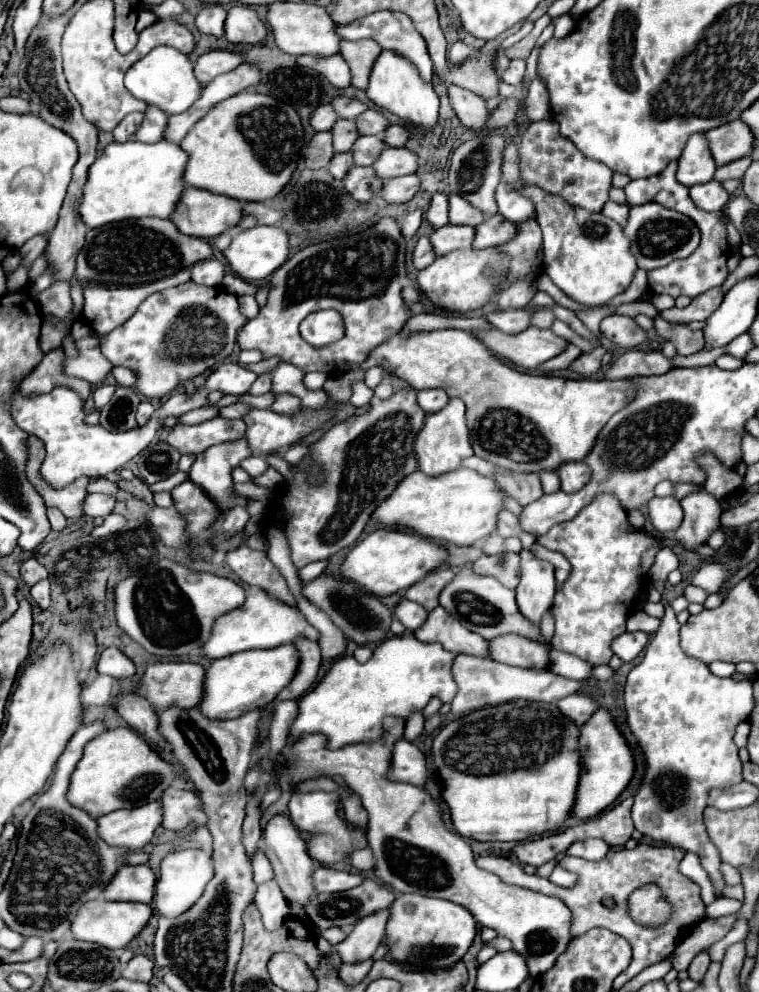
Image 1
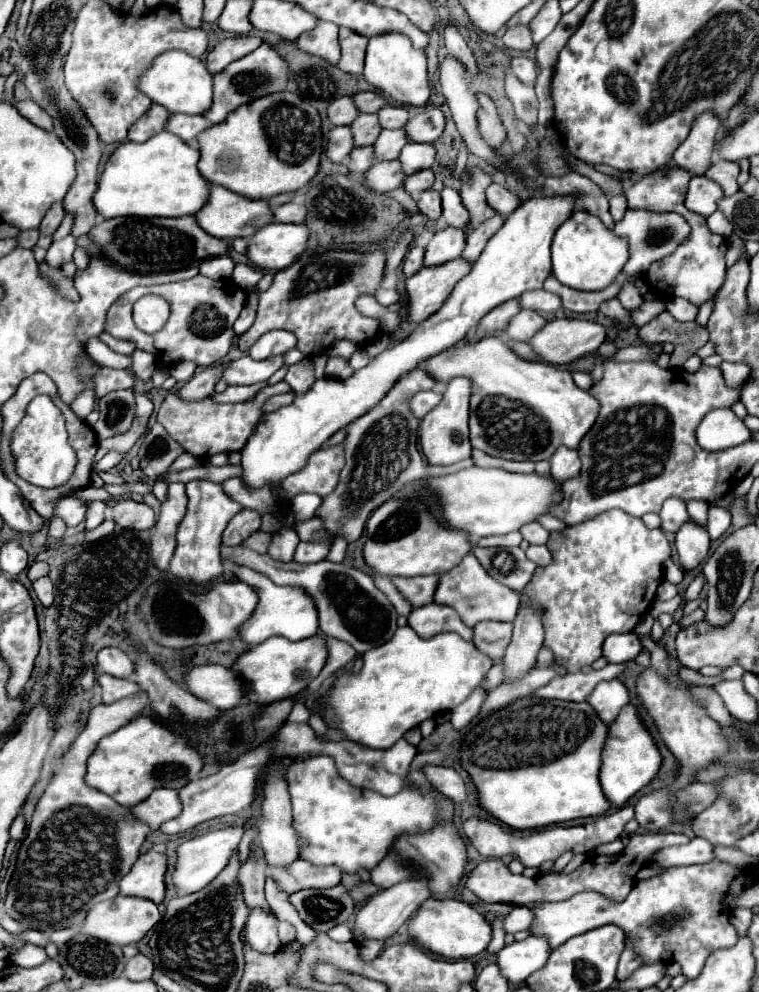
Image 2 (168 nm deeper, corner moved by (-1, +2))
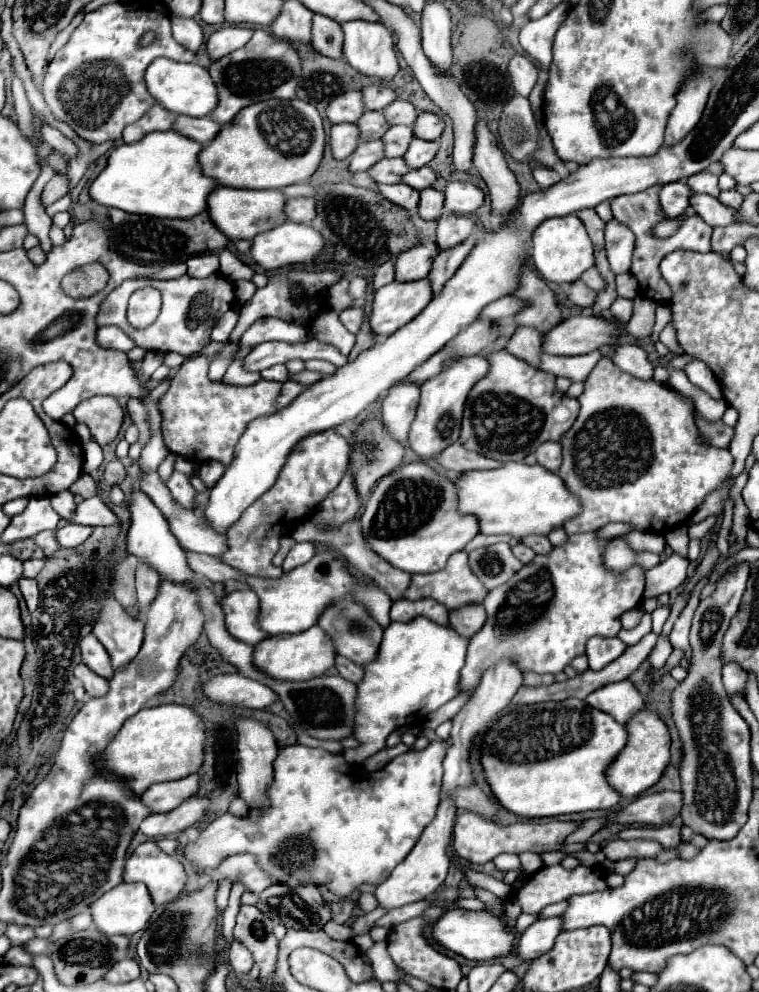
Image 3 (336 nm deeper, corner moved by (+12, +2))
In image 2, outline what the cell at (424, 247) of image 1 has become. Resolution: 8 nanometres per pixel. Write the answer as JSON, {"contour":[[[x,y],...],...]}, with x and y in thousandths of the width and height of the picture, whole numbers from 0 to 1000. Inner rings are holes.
{"contour":[[[544,248],[531,264],[531,274],[534,278],[544,278],[547,274],[552,274],[557,270],[557,260],[560,260],[560,250],[555,248]]]}

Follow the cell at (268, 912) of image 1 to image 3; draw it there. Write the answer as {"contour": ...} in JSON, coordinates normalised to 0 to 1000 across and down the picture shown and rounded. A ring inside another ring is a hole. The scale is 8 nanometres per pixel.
{"contour":[[[311,948],[303,956],[300,970],[311,982],[327,982],[335,974],[335,968],[329,968],[329,960],[324,960],[324,956],[319,956],[319,952],[311,952]]]}

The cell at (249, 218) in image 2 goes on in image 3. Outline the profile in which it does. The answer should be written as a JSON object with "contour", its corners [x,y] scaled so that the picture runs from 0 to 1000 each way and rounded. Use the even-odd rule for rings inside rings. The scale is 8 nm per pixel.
{"contour":[[[287,188],[274,200],[274,216],[282,220],[282,226],[303,242],[332,242],[343,234],[353,234],[377,224],[374,216],[377,198],[369,192],[314,192],[303,188]]]}

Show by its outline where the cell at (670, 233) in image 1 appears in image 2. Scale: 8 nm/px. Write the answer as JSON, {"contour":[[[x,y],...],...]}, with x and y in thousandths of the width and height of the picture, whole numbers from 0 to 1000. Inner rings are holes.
{"contour":[[[826,212],[826,216],[821,218],[821,222],[816,222],[808,230],[808,234],[813,238],[823,238],[829,242],[829,264],[821,270],[821,274],[826,278],[845,278],[847,274],[852,274],[852,270],[887,256],[889,250],[895,246],[900,246],[908,236],[910,236],[910,228],[903,224],[900,218],[889,216],[889,214],[858,214],[858,212]]]}

